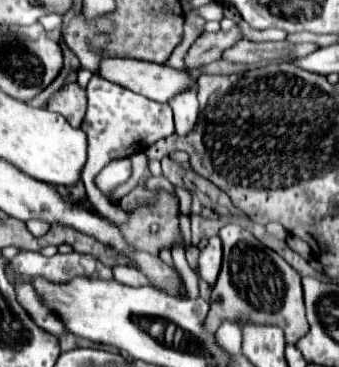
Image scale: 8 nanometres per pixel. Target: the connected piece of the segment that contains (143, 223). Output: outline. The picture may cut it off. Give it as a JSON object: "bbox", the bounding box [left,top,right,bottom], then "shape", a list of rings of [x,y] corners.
{"bbox":[119,191,179,255],"shape":[[[163,191],[153,211],[137,209],[129,213],[129,223],[121,225],[119,229],[131,245],[157,255],[159,247],[171,247],[179,235],[177,201]]]}

